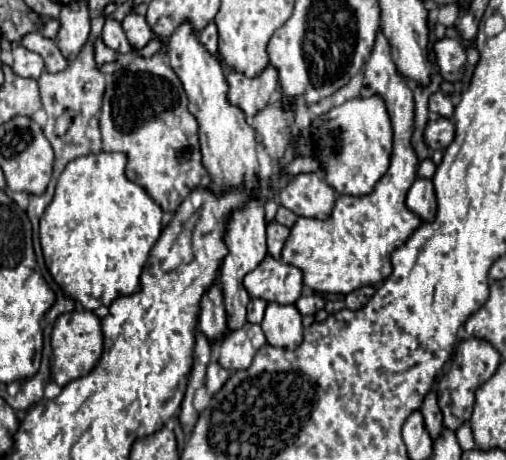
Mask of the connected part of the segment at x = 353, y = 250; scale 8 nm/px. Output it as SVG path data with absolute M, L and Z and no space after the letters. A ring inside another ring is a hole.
M382 33L376 37L376 45L366 63L362 97L378 95L384 99L394 129L394 149L386 175L376 183L374 191L364 197L340 195L334 211L326 221L298 217L290 231L290 237L282 249L282 261L302 269L304 285L318 293L348 295L364 285L380 285L392 273L390 255L402 247L412 231L422 223L406 207L406 191L416 179L418 157L410 151L410 127L414 127L414 97L410 85L396 73L390 57L390 45Z

